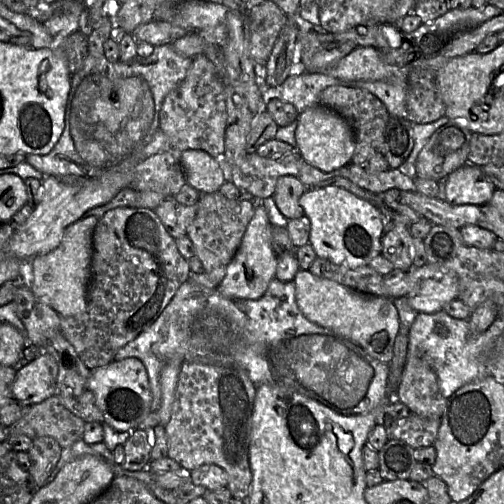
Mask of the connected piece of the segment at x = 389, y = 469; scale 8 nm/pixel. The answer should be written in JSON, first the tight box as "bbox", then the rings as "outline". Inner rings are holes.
{"bbox":[378,439,416,481],"outline":[[[391,439],[378,451],[378,470],[384,481],[406,480],[416,464],[414,449],[402,440]]]}

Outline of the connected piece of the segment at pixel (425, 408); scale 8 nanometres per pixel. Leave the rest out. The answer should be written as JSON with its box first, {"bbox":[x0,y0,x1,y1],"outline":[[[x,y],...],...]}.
{"bbox":[395,356,448,419],"outline":[[[407,356],[395,400],[406,405],[410,413],[439,419],[448,399],[442,395],[431,366],[420,357]]]}

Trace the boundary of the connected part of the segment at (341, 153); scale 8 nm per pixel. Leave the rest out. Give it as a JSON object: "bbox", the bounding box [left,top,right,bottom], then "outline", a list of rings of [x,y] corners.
{"bbox":[295,104,355,172],"outline":[[[316,104],[300,113],[295,132],[296,151],[313,167],[330,172],[351,163],[355,138],[350,124],[333,110]]]}

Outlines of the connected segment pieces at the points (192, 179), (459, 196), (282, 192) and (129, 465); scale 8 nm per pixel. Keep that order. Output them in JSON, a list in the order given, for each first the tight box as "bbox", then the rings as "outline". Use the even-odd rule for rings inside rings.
[{"bbox":[180,150,226,194],"outline":[[[186,150],[180,156],[186,182],[202,194],[218,192],[226,182],[226,169],[219,159],[201,150]]]},{"bbox":[445,162,496,205],"outline":[[[468,162],[450,173],[445,185],[445,201],[453,205],[486,204],[496,190],[482,168]]]},{"bbox":[273,176,306,220],"outline":[[[282,176],[278,179],[273,195],[275,203],[288,220],[304,216],[304,210],[299,204],[299,198],[306,187],[293,176]]]},{"bbox":[120,429,153,471],"outline":[[[135,429],[123,446],[125,459],[120,467],[129,471],[144,470],[151,461],[153,429]]]}]

